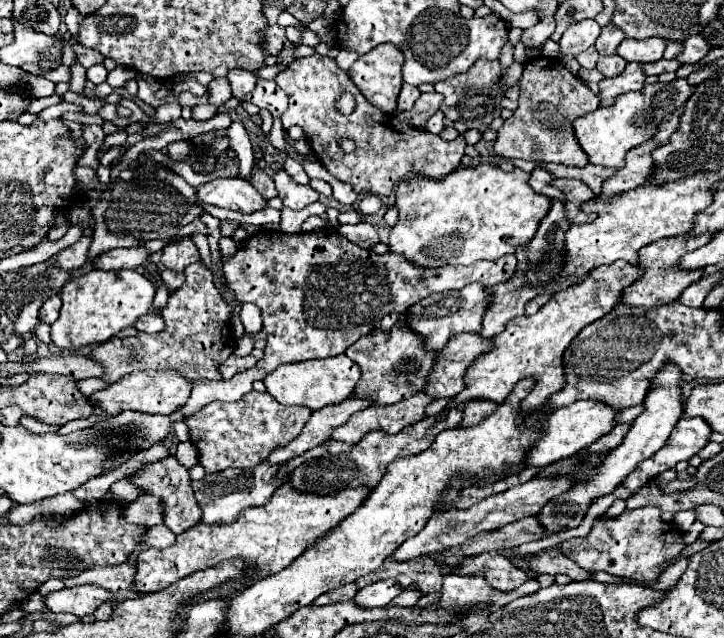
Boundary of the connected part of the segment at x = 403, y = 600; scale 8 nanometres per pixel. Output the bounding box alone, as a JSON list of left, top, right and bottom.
[395,589,421,607]

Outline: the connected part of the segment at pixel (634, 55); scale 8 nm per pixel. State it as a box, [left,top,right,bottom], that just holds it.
[617,39,667,63]

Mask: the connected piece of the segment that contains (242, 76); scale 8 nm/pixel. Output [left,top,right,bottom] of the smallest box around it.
[227,69,259,99]

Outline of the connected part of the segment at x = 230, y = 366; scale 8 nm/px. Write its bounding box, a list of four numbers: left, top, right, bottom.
[219,355,257,379]

